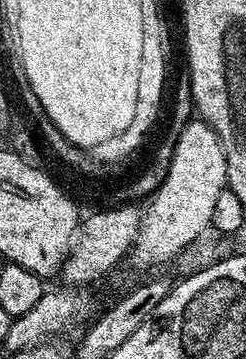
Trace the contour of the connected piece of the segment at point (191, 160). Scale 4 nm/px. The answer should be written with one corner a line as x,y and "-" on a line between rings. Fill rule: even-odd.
192,120
177,136
166,180
143,207
140,231
130,251
136,266
160,266
176,258
191,242
209,233
218,192
225,190
226,156
218,136
203,120

